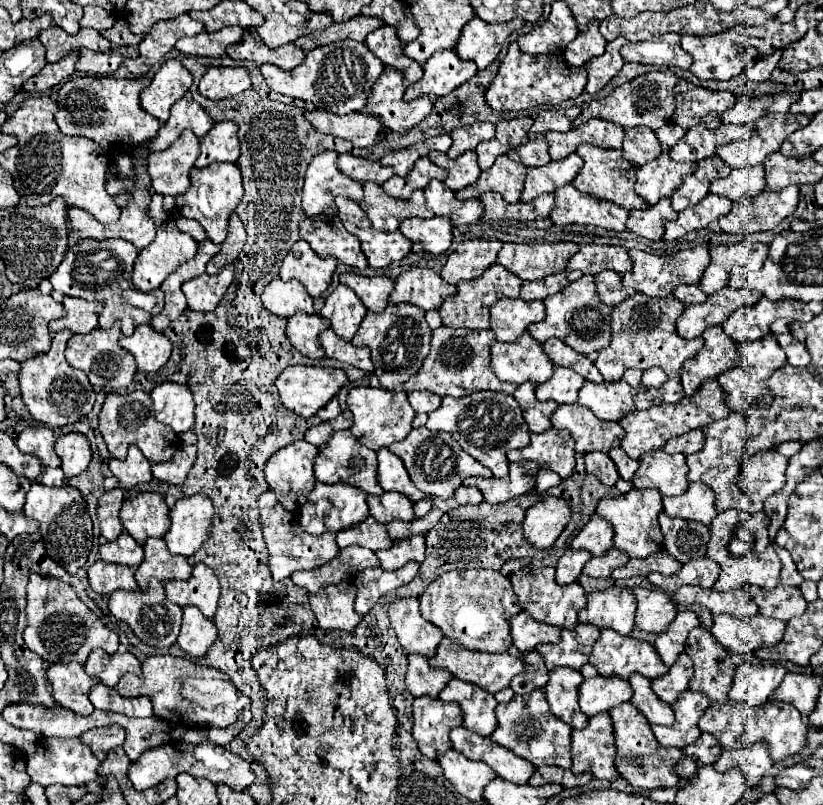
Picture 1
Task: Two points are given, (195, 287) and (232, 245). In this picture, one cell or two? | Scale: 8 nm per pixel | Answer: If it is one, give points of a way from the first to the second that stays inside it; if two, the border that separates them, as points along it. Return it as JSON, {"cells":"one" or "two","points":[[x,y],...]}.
{"cells":"two","points":[[206,271],[208,274],[216,275],[222,271],[222,268],[226,264],[234,263]]}

